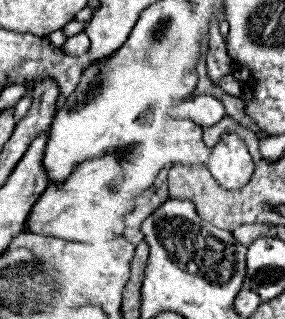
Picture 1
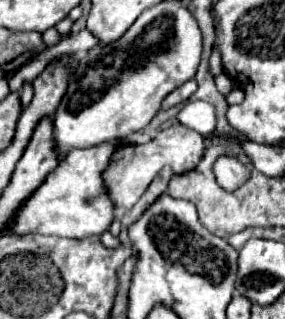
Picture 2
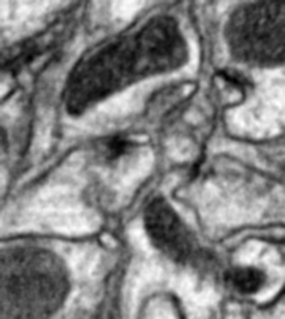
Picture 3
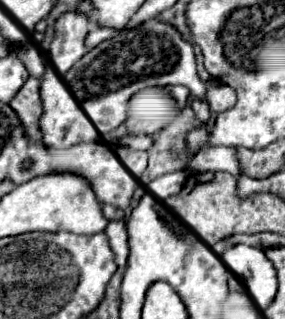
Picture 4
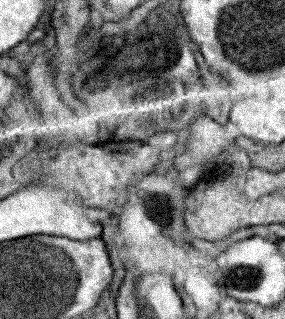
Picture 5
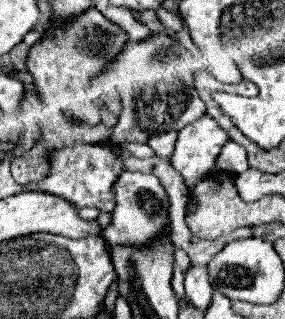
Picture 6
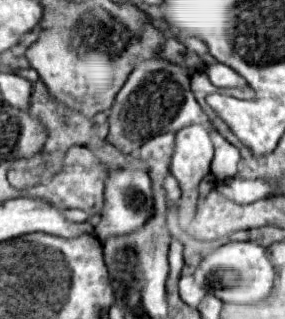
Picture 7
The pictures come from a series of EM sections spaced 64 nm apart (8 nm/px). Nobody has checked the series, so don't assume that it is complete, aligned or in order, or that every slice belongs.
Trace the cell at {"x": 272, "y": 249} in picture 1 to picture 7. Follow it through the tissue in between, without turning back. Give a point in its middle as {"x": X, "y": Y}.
{"x": 239, "y": 273}

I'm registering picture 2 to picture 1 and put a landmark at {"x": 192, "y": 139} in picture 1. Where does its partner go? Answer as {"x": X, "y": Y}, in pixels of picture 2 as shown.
{"x": 190, "y": 143}

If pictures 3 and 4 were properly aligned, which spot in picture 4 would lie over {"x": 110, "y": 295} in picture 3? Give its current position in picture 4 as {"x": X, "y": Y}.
{"x": 117, "y": 290}

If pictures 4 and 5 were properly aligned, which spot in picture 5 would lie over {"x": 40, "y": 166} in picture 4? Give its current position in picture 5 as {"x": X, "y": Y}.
{"x": 39, "y": 170}

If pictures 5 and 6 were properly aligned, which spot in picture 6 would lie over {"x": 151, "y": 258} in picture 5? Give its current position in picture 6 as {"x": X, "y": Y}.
{"x": 150, "y": 257}

